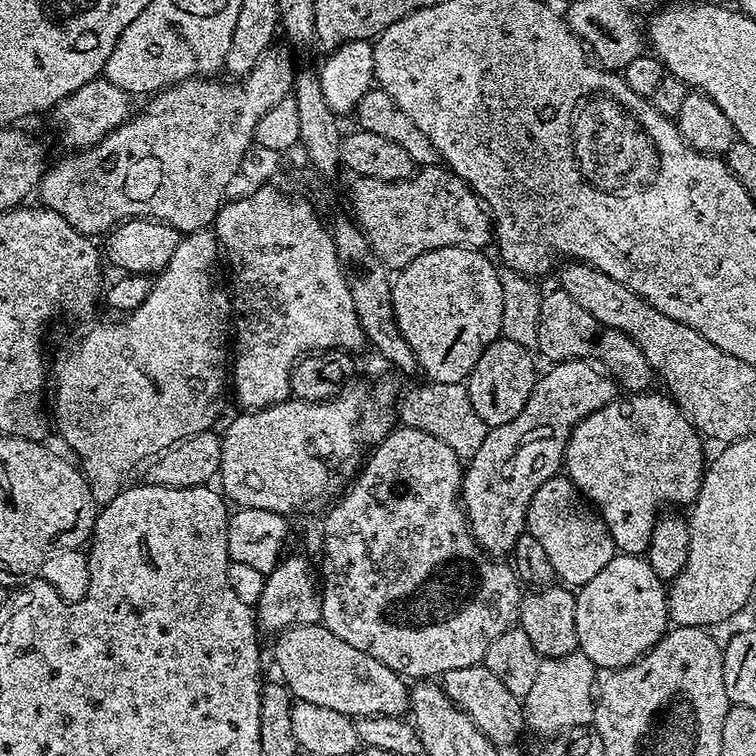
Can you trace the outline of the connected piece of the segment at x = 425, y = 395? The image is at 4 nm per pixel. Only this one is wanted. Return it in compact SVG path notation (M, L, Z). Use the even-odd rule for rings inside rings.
M424 382L424 385L412 389L405 398L403 395L398 406L398 418L403 427L425 430L446 442L462 460L469 460L478 452L489 429L474 410L465 383Z

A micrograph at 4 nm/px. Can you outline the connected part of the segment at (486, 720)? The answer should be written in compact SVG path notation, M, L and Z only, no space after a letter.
M483 663L444 673L442 687L446 695L472 719L474 726L478 726L478 730L482 730L482 734L486 734L486 738L490 738L490 742L497 748L507 750L511 744L518 743L520 735L526 732L521 697L510 694L510 690L502 686L498 674L490 674L490 670L485 668Z

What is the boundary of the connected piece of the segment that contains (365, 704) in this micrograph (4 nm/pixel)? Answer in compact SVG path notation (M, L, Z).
M323 623L296 624L293 628L284 629L275 640L279 679L296 700L326 706L353 718L403 717L409 711L410 688L405 677L378 662L378 658L362 654L362 650L350 646L350 642L342 642L342 638L338 638L338 634L330 634Z

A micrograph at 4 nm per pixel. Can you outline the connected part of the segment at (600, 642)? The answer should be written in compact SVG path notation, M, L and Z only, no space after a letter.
M616 554L598 574L578 588L576 592L576 642L579 651L600 670L629 668L647 654L663 638L670 627L668 594L665 581L654 574L647 559L640 554Z

